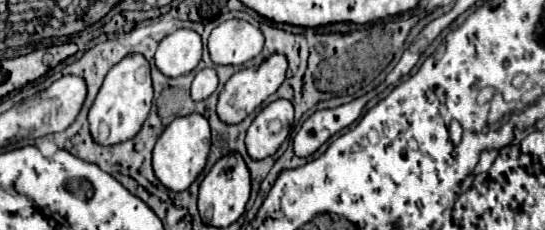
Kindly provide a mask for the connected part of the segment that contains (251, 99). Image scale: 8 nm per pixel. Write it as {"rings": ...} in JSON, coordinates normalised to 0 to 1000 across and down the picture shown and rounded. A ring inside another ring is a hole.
{"rings":[[[497,239],[475,291],[435,309],[413,361],[409,396],[402,404],[402,439],[398,439],[398,500],[402,500],[402,517],[409,535],[417,535],[417,543],[442,535],[453,500],[464,491],[464,465],[475,465],[494,413],[501,413],[512,387],[512,370],[523,352],[523,309],[527,309],[527,257],[519,239]]]}

